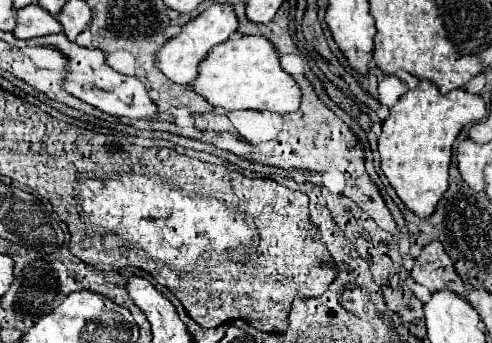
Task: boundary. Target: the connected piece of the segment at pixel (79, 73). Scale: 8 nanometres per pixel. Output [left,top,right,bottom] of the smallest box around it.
[25,33,157,119]

